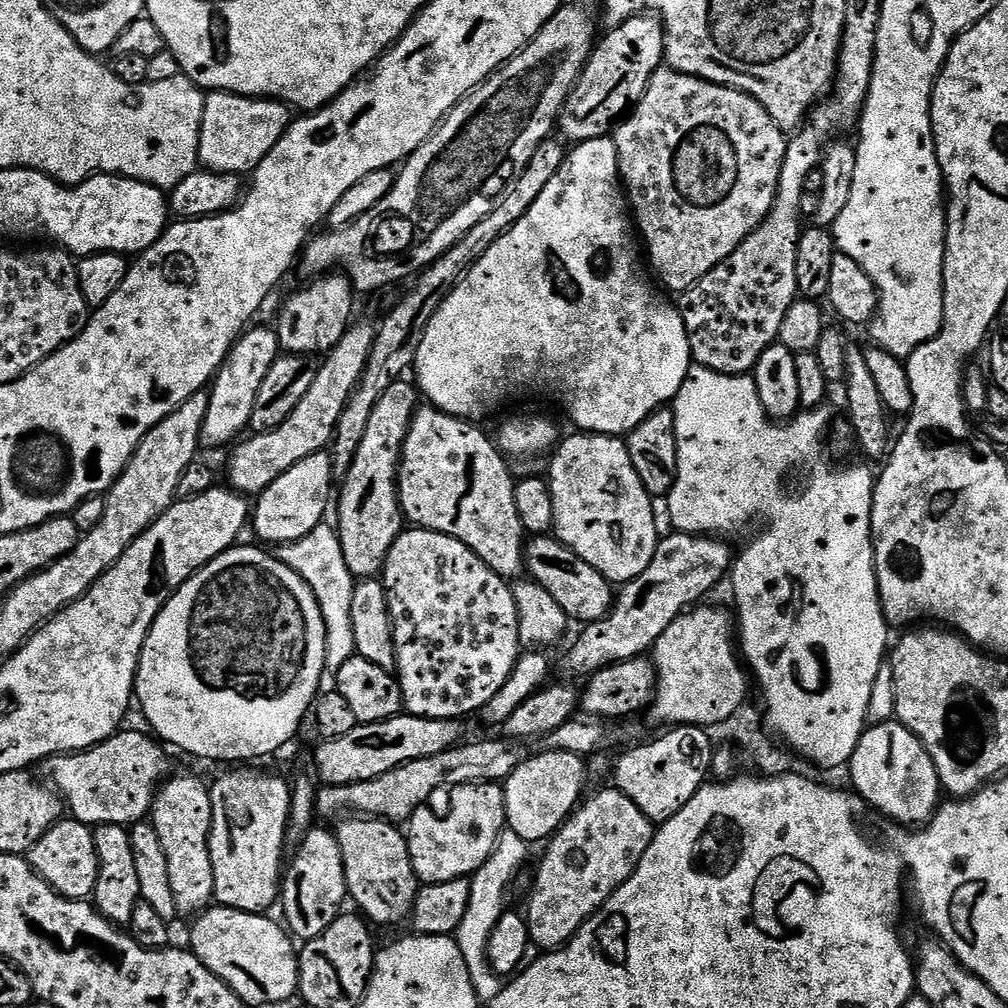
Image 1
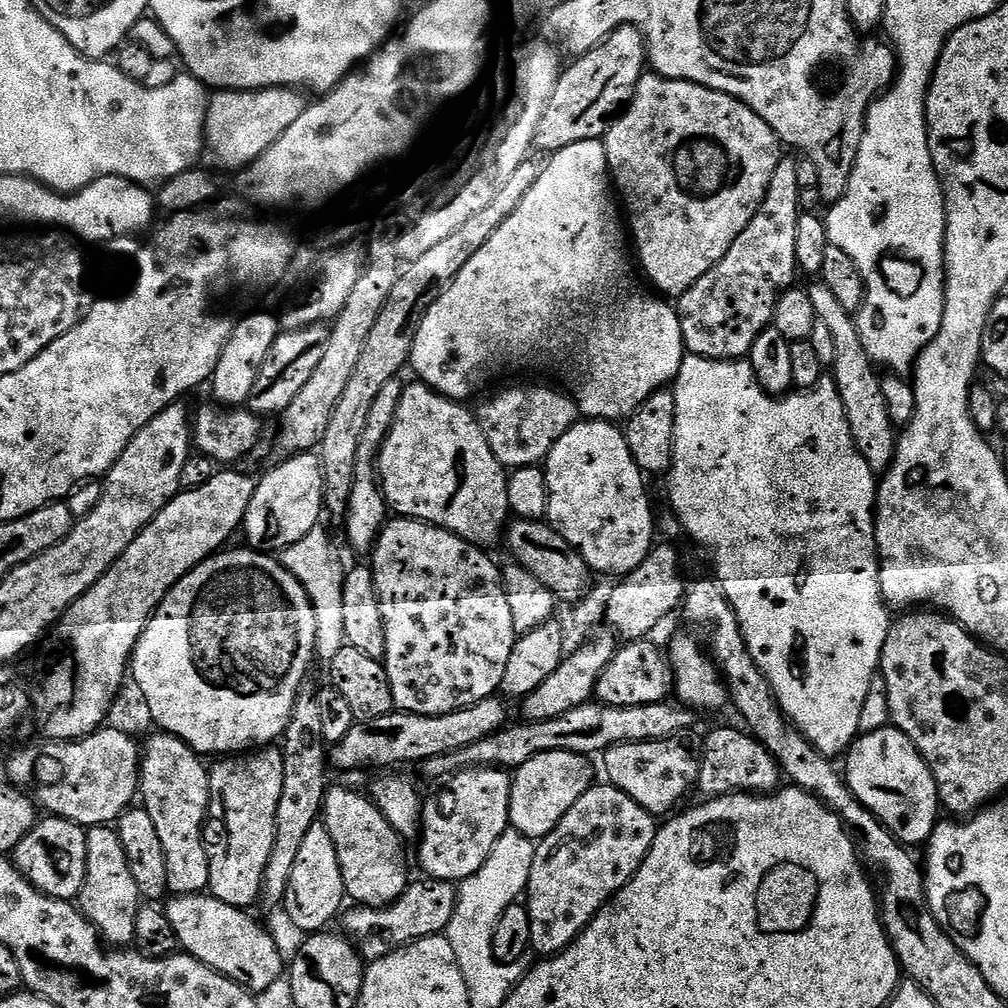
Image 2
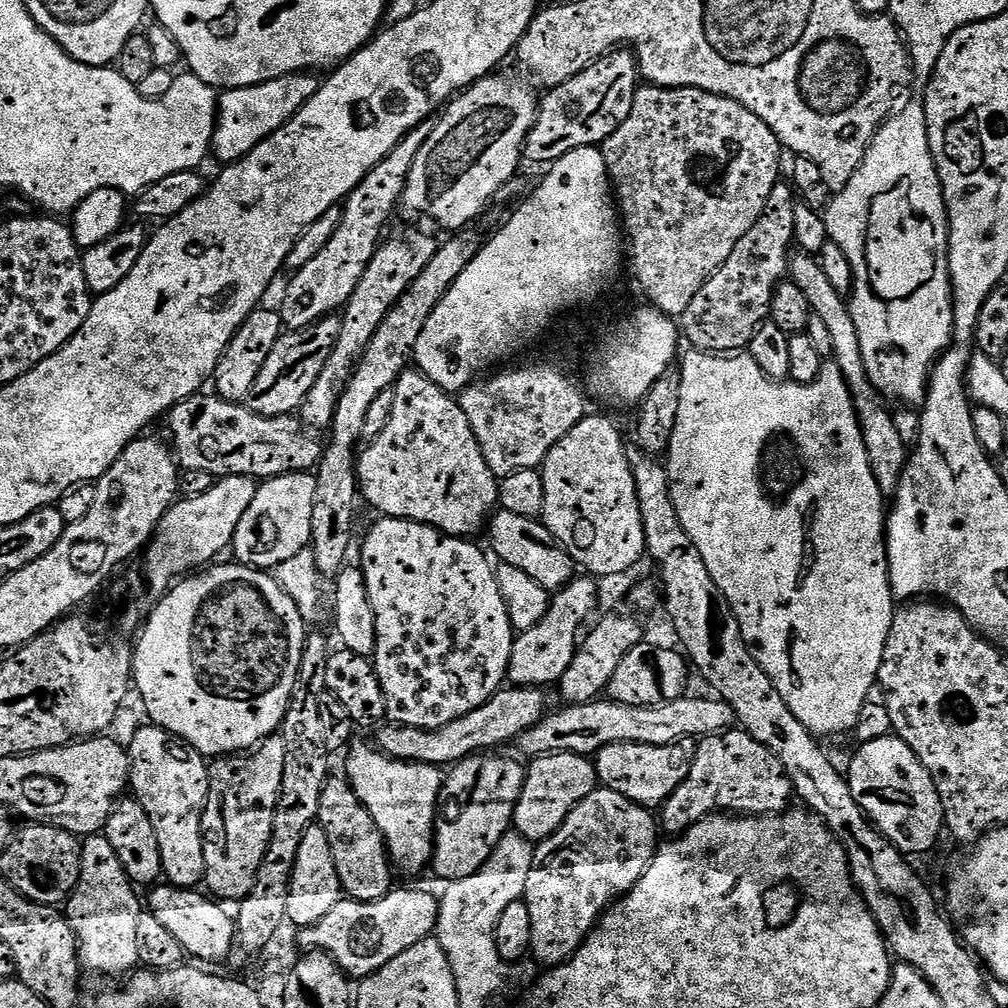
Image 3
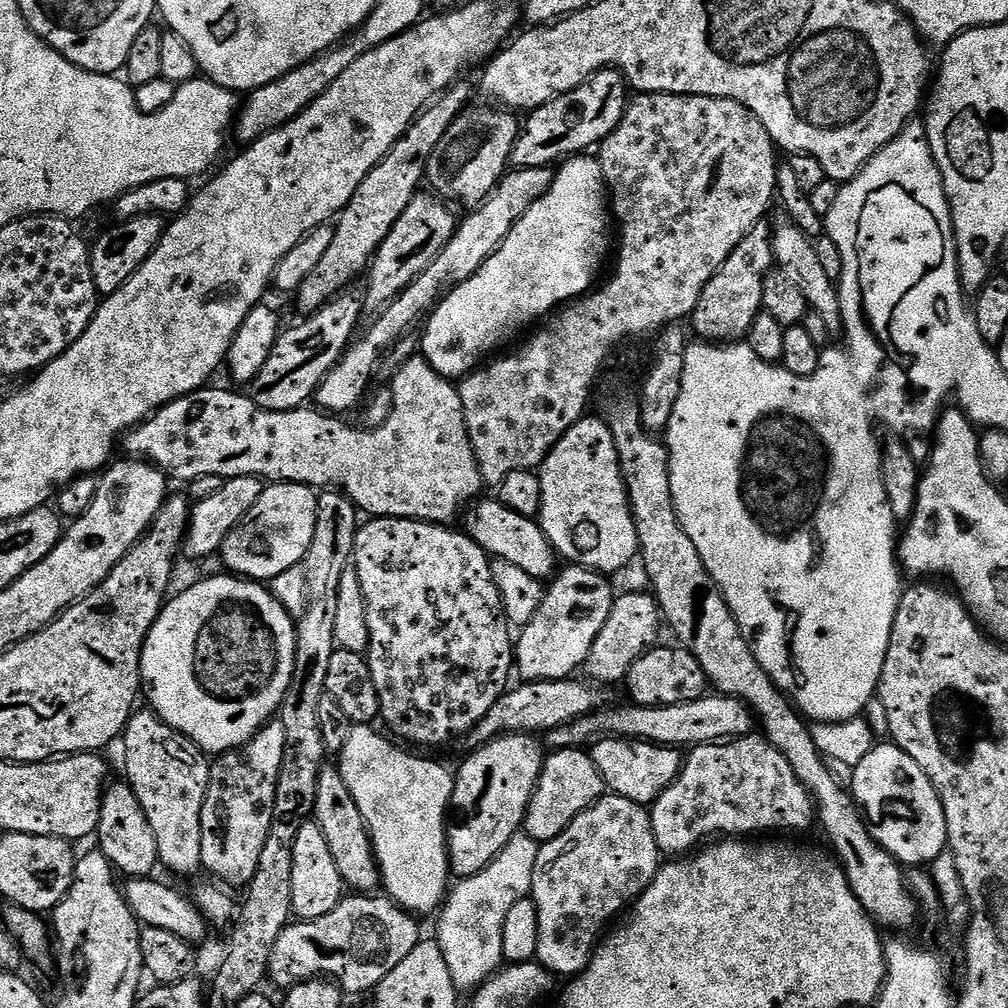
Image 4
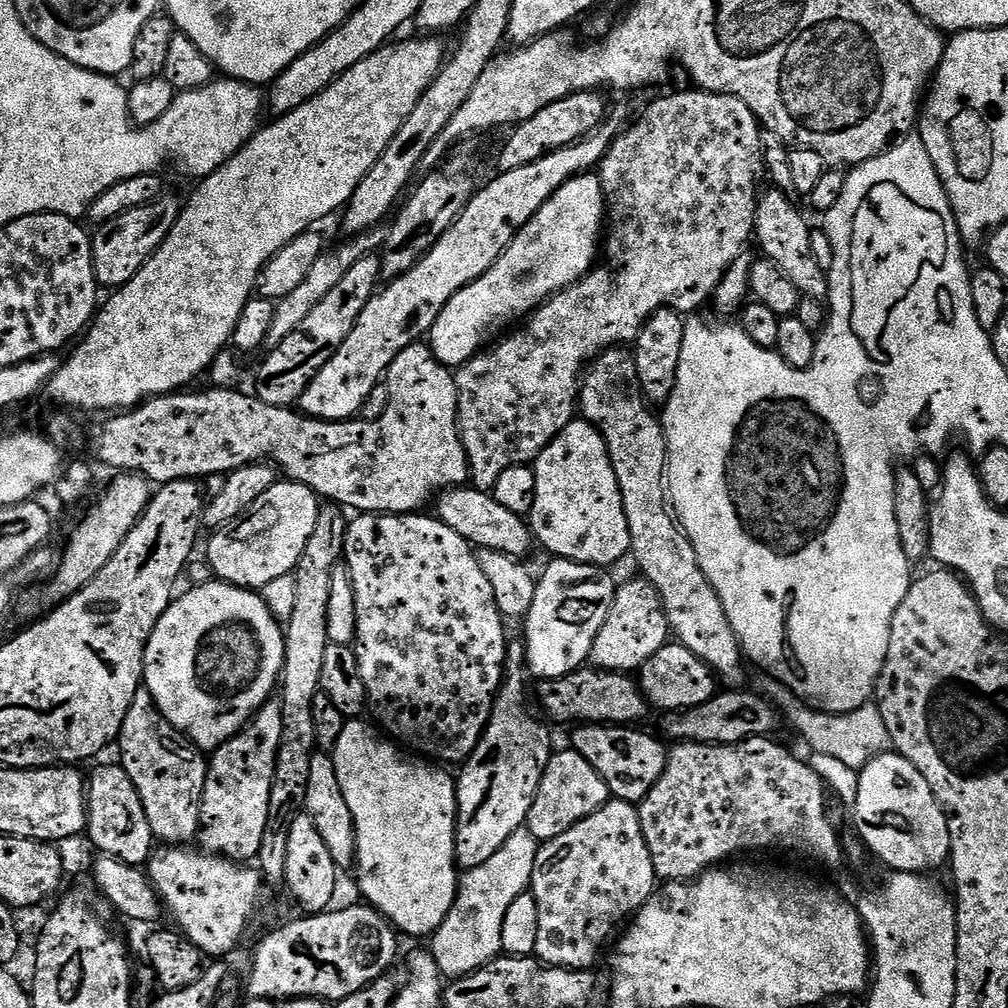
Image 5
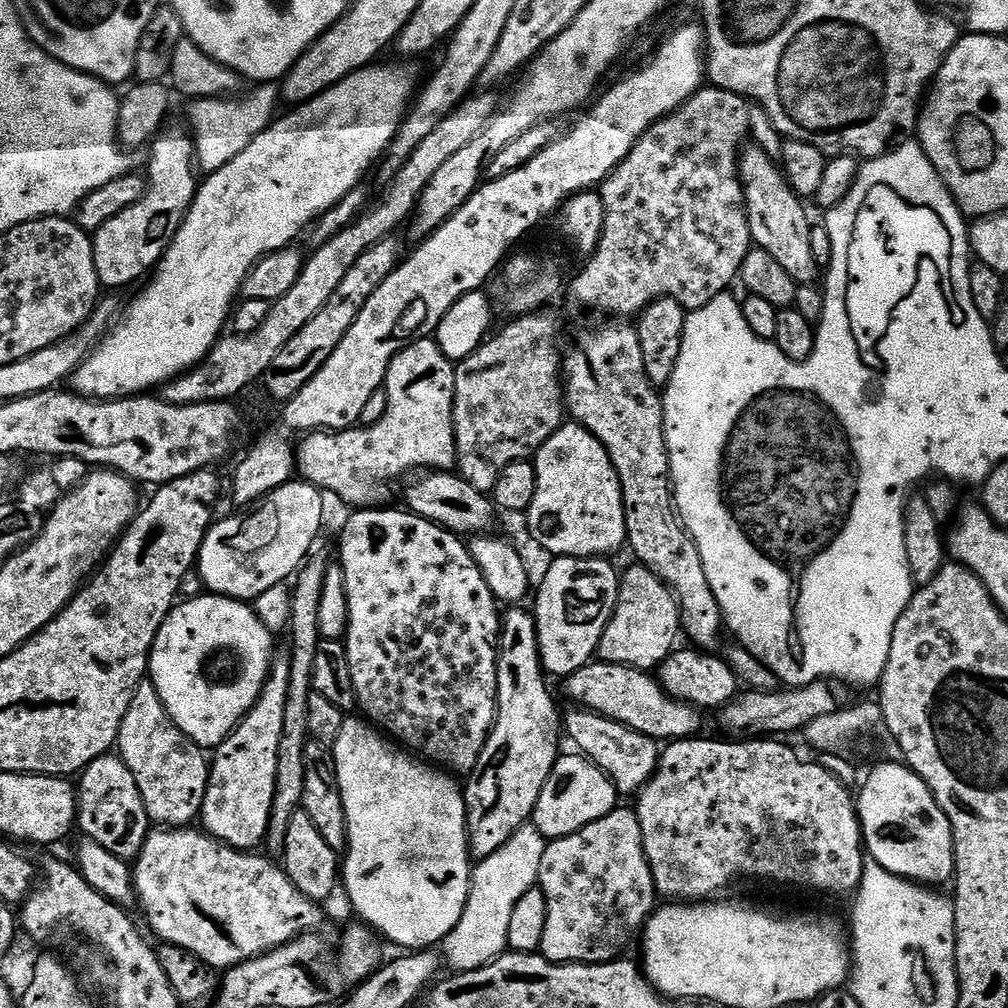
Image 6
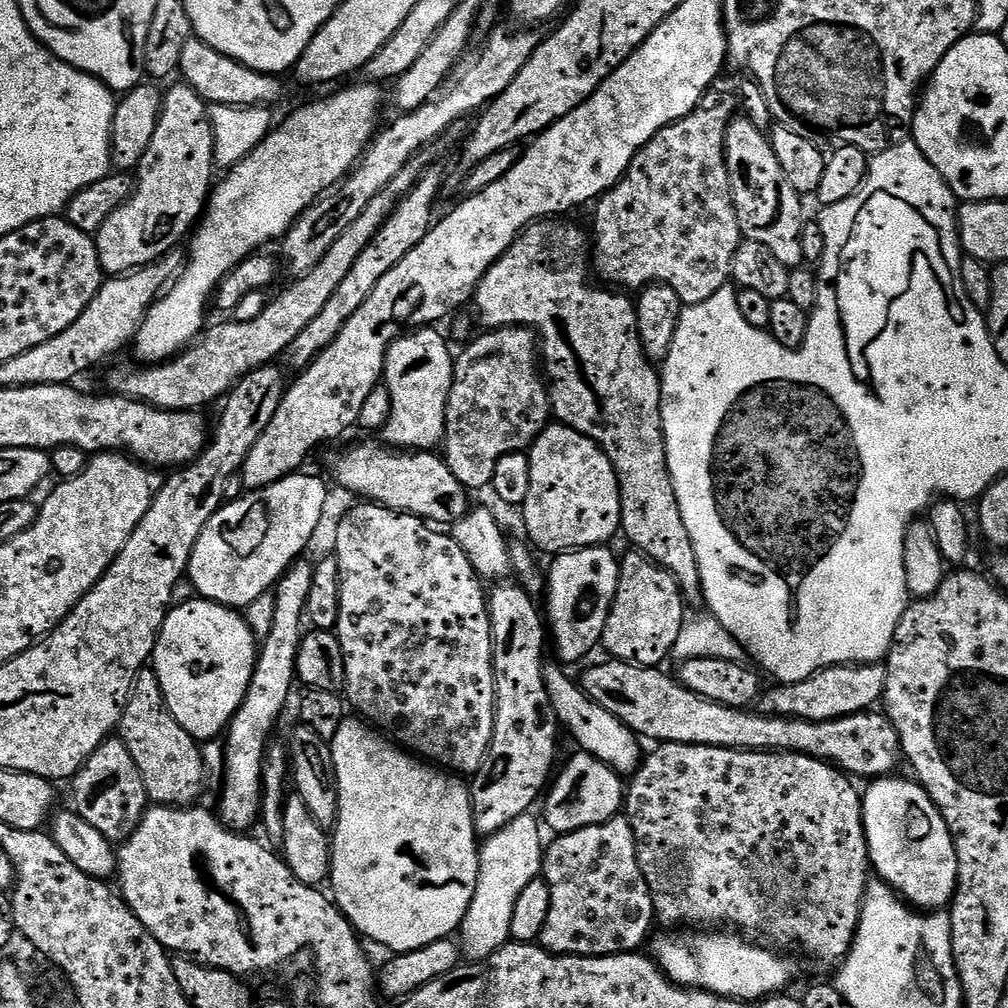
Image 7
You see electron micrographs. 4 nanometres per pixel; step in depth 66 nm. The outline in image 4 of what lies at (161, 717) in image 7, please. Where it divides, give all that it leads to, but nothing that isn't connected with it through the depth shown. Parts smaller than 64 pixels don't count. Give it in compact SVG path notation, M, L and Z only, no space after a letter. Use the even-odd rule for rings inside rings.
M137 711L128 721L122 733L124 740L124 772L126 783L134 790L146 818L150 822L150 830L154 830L154 842L158 842L160 864L172 872L181 872L188 876L191 872L200 872L202 868L202 806L208 789L210 778L209 757L193 740L183 736L161 720L155 712Z

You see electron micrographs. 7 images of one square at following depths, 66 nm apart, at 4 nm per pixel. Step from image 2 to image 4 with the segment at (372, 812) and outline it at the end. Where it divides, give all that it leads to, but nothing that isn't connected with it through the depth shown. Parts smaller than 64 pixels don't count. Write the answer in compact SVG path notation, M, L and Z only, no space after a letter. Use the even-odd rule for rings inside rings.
M325 766L320 772L314 822L322 834L326 834L326 846L330 846L330 854L334 854L334 866L338 866L345 885L356 894L375 893L382 884L380 863L376 861L372 835L368 833L362 810L358 810L358 802L354 802L339 767Z

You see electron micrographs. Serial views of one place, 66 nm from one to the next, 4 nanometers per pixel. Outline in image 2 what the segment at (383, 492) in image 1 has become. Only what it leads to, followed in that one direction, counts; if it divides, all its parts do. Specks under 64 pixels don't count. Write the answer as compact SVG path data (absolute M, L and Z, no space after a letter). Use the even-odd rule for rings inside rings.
M393 382L384 386L382 394L378 394L378 398L374 398L374 406L370 406L370 419L366 421L366 434L362 434L362 446L358 448L358 458L361 463L356 467L356 481L354 482L354 490L350 494L346 517L348 540L356 552L371 553L390 516L390 509L384 499L377 477L374 475L373 465L377 463L378 453L385 438L392 431L392 423L400 405L401 391L401 385ZM368 464L372 464L372 468Z

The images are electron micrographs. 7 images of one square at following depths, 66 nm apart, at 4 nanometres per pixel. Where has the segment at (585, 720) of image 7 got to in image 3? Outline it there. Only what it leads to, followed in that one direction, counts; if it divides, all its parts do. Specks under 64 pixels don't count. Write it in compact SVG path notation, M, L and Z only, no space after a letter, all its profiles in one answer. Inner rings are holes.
M691 743L646 746L645 744L611 744L594 757L597 781L603 787L614 790L636 804L652 810L663 805L665 800L682 786L692 769L694 748Z

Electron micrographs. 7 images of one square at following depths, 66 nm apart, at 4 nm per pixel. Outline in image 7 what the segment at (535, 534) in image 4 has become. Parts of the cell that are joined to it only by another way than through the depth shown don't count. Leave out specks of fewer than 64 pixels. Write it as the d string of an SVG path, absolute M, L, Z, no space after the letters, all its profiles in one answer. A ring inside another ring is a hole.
M362 444L333 462L332 476L346 491L360 496L356 498L392 508L401 514L418 516L436 526L458 521L470 510L469 489L454 476L450 466L435 451L393 450L377 444Z

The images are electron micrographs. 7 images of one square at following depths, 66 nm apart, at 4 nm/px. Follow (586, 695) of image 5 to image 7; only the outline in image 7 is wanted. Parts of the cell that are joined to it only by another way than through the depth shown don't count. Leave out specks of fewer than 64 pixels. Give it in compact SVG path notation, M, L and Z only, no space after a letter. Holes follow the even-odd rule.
M611 658L605 661L605 664L596 664L585 670L582 688L591 700L602 706L602 710L610 710L614 718L621 720L645 741L701 744L750 752L800 752L815 760L823 760L853 777L883 778L893 775L896 767L902 764L898 734L887 716L879 711L859 712L821 724L791 720L785 716L765 716L702 698L684 687L675 675L660 672L664 670L659 667L644 668L641 664L627 664L625 660Z

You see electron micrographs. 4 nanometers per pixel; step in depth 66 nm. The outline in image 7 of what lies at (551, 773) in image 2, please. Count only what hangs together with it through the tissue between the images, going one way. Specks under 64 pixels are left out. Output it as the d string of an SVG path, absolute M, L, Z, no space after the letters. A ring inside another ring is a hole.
M577 751L575 755L569 758L568 765L561 772L559 769L555 773L546 792L548 805L544 808L542 820L556 834L577 832L586 826L598 826L621 815L626 804L626 784L620 773L594 758L589 752Z

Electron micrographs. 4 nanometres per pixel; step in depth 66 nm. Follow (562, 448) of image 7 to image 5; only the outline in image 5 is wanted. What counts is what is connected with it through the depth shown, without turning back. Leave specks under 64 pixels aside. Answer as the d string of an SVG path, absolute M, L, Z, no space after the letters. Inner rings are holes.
M577 418L552 439L538 459L534 461L536 470L536 497L530 513L532 535L553 557L573 560L579 564L612 566L632 550L630 526L626 522L624 499L620 493L620 483L608 453L604 436L583 418Z

